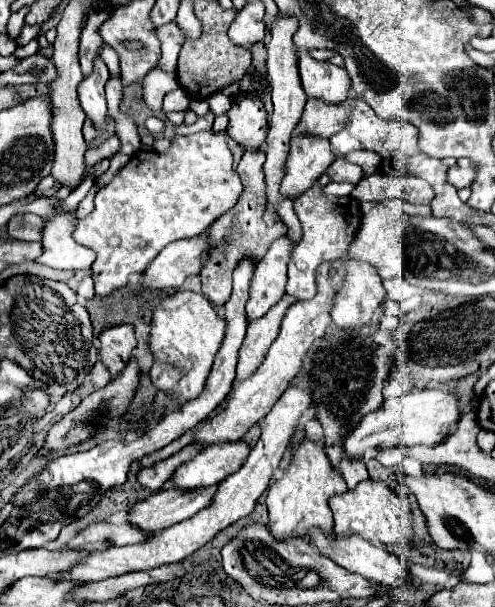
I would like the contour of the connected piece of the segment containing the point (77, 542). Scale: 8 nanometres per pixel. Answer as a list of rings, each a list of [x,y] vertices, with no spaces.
[[[99,522],[85,528],[81,534],[77,534],[69,546],[77,550],[105,550],[111,546],[127,546],[137,542],[147,542],[147,538],[153,538],[155,534],[143,534],[143,530],[135,530],[131,524],[109,524]]]

